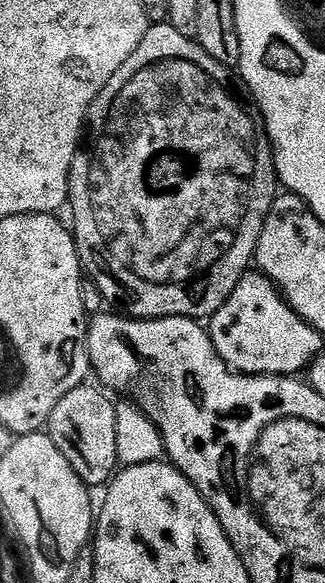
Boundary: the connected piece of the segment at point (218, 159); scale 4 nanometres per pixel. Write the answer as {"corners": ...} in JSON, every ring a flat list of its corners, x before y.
{"corners":[[152,23,149,24,142,43,138,43,138,51,134,51,134,55,130,55,130,59,126,59,126,63,118,67,114,79,106,83,104,90,97,95,88,109,86,148,74,159,68,176,68,205,70,210,72,209,70,229,76,239,76,252,80,255,83,272,92,276,92,281,100,288,102,296,109,297,112,301,121,301,133,318,211,319,224,306,226,299,230,299,234,287,238,287,238,283,253,264,264,220,268,218,278,196,278,178,276,164,272,161,272,145,268,142,268,134,264,132,264,126,250,108,249,102,244,102,232,90,232,77,228,74,228,69,229,66,225,62,210,56,204,50,203,44,182,35,182,31,178,31,174,26]]}

